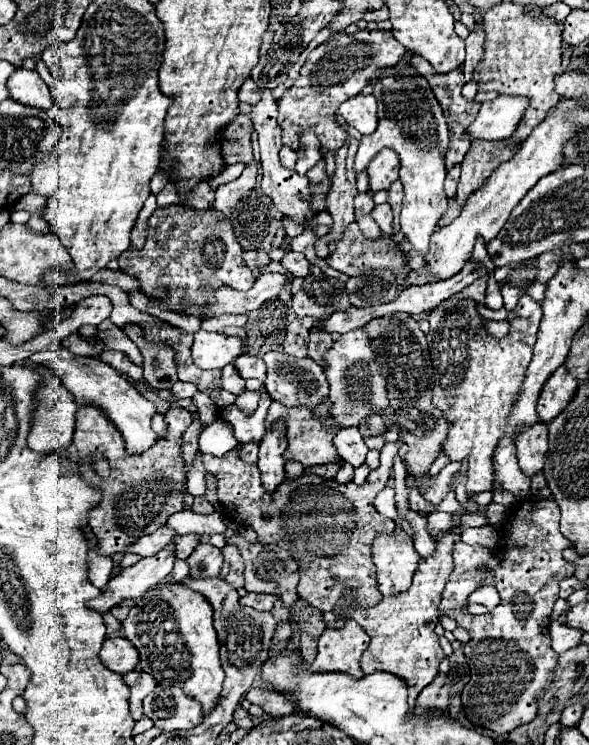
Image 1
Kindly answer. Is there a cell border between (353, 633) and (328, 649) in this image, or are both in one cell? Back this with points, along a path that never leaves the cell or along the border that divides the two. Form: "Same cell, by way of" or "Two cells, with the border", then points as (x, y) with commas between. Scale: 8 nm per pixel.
Same cell, by way of (344, 644)

